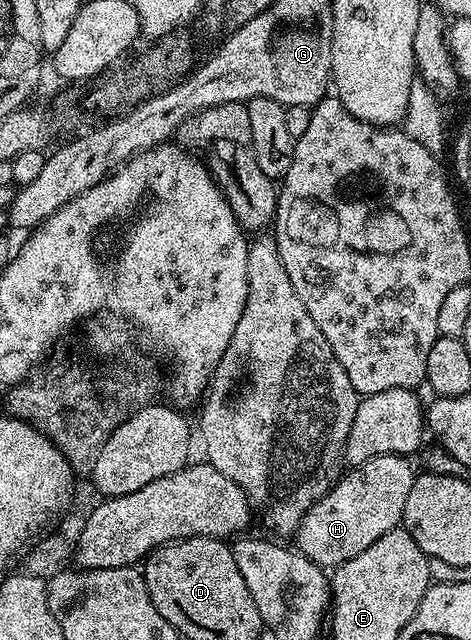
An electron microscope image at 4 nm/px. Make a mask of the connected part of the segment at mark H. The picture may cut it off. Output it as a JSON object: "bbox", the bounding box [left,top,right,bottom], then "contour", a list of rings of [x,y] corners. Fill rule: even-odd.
{"bbox":[294,456,417,570],"contour":[[[379,456],[370,458],[370,462],[355,465],[352,472],[345,471],[340,479],[304,515],[304,520],[294,533],[295,551],[319,564],[324,570],[334,570],[342,562],[350,562],[362,550],[367,550],[382,538],[382,534],[390,534],[390,530],[401,527],[406,510],[406,497],[410,494],[410,486],[414,486],[417,473],[412,472],[413,461],[406,456]]]}

